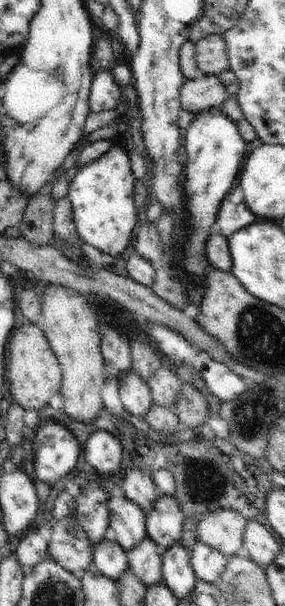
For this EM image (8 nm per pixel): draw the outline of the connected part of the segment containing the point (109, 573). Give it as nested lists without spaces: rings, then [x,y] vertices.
[[[109,535],[95,546],[91,568],[117,583],[120,576],[129,568],[126,551]]]

